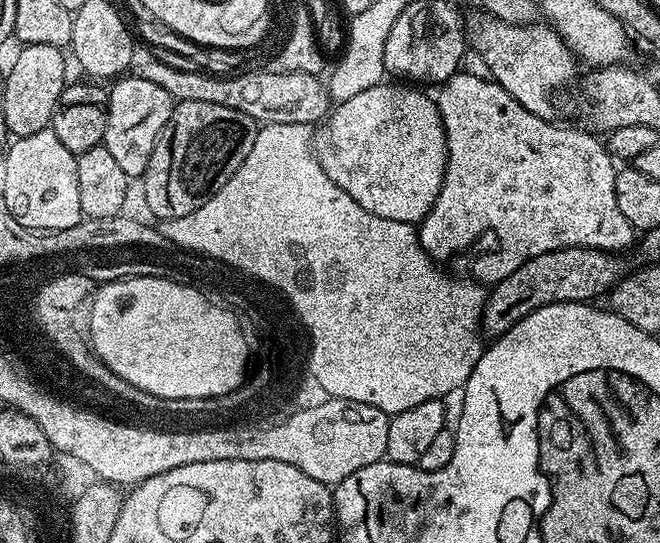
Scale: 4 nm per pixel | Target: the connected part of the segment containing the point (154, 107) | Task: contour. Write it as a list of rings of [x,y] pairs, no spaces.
[[[124,74],[108,88],[108,117],[103,145],[118,162],[122,174],[129,178],[143,177],[150,154],[154,154],[154,142],[158,142],[173,107],[172,96],[166,94],[162,86],[146,82],[146,78]]]

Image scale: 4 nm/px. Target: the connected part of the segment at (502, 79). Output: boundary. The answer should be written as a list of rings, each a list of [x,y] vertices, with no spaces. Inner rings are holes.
[[[479,10],[466,20],[467,43],[490,66],[490,74],[530,114],[543,120],[555,117],[556,104],[552,95],[564,88],[572,79],[575,81],[578,61],[556,29],[544,22],[531,24],[507,24]]]

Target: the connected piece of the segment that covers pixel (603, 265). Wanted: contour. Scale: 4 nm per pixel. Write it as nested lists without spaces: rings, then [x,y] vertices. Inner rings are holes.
[[[559,248],[550,250],[546,254],[538,254],[538,258],[530,258],[526,262],[522,262],[522,266],[518,266],[514,270],[514,274],[502,278],[502,282],[495,284],[487,293],[484,301],[483,331],[485,333],[488,331],[489,337],[495,338],[501,332],[510,330],[510,326],[522,322],[522,318],[526,318],[526,314],[530,314],[542,306],[561,304],[562,302],[579,304],[599,301],[599,296],[600,299],[605,297],[623,276],[628,275],[630,265],[623,260],[624,258],[623,255],[615,252],[603,252],[593,248]]]

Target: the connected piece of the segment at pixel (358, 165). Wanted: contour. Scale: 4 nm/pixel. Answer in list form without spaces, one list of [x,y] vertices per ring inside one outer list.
[[[381,82],[370,86],[370,90],[362,90],[362,94],[358,94],[349,100],[339,101],[324,117],[322,123],[314,132],[314,151],[318,162],[322,166],[322,170],[326,170],[326,178],[330,178],[330,182],[334,182],[334,186],[342,186],[342,190],[346,190],[346,194],[350,194],[350,198],[354,198],[354,202],[358,202],[358,206],[362,206],[362,210],[370,210],[370,214],[374,214],[378,218],[390,218],[394,222],[402,222],[413,226],[419,225],[424,220],[426,214],[434,206],[434,202],[438,198],[438,190],[442,186],[442,178],[444,177],[444,167],[446,166],[446,158],[448,157],[448,147],[446,146],[446,134],[444,133],[444,123],[440,117],[440,111],[436,105],[435,99],[430,95],[427,96],[416,86],[405,86],[400,82]]]

